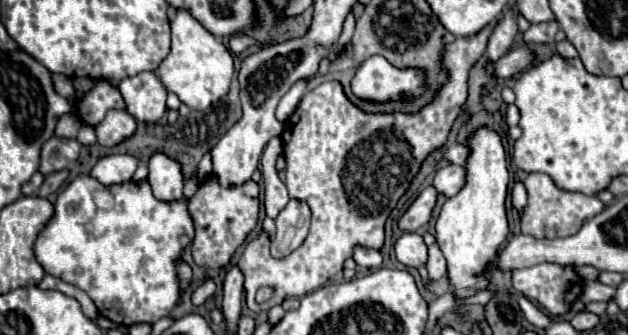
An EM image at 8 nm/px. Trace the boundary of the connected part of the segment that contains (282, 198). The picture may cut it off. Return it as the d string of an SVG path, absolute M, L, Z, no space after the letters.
M273 138L269 140L263 158L261 158L261 172L263 172L263 180L265 180L265 212L269 218L275 218L279 214L279 210L289 202L289 192L287 186L279 180L277 170L275 170L275 162L277 156L283 152L283 142L281 138Z

